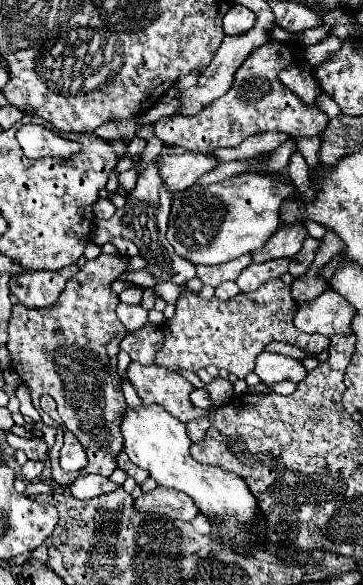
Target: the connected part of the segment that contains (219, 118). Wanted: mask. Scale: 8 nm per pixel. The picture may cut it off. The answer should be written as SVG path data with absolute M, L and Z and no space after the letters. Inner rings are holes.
M270 41L262 47L256 47L256 51L252 51L236 71L234 85L224 97L216 99L210 107L192 117L162 117L154 125L154 135L168 145L184 147L190 153L208 153L216 147L236 147L246 137L266 131L284 131L290 137L322 135L330 121L328 115L322 113L322 109L316 103L304 103L278 77L282 69L294 63L294 43Z

